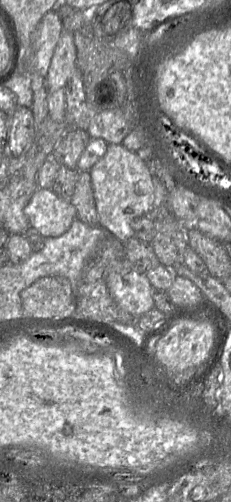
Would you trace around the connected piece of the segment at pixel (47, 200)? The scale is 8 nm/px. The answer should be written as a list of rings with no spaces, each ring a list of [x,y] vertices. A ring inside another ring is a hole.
[[[38,188],[24,209],[31,230],[44,238],[59,237],[77,218],[71,199],[63,199],[51,189]]]

